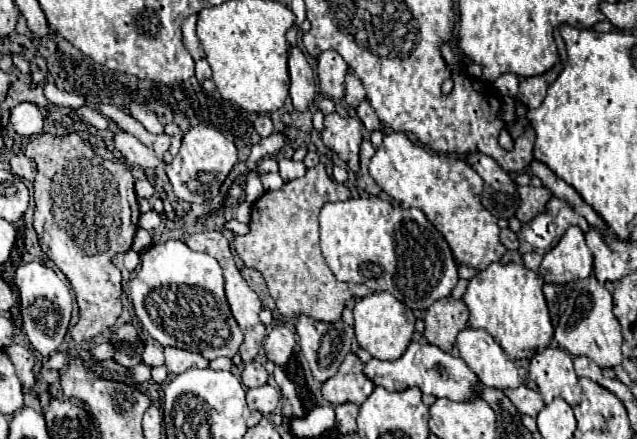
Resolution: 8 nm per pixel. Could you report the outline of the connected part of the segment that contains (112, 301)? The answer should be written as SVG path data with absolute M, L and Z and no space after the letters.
M40 133L28 141L24 155L38 163L34 229L40 247L44 253L68 253L68 259L58 255L54 261L62 263L62 273L68 277L80 307L78 323L70 333L78 343L90 341L92 335L112 327L122 311L120 269L110 259L130 249L138 229L140 207L134 193L134 177L124 163L118 165L94 153L92 145L78 133L58 137Z

